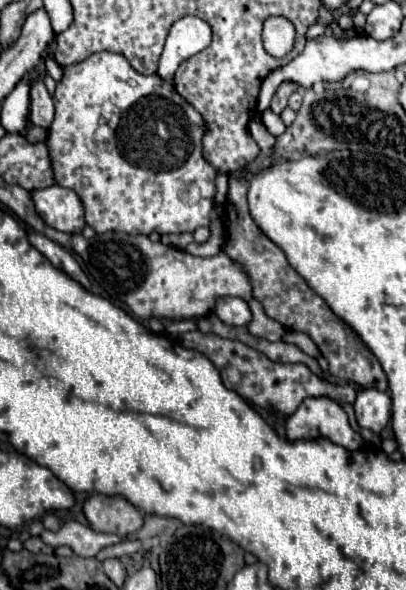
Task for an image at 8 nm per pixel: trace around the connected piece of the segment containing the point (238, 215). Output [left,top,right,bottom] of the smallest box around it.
[224,179,388,391]

